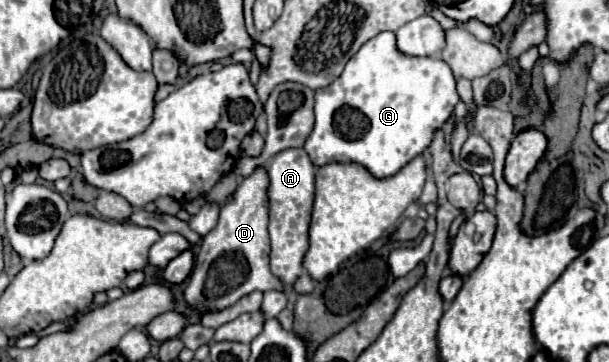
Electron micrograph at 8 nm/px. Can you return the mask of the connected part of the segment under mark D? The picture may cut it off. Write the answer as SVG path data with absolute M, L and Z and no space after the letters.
M258 166L248 178L242 178L238 188L232 194L232 200L228 200L220 208L220 218L214 230L210 230L198 248L194 270L190 274L188 288L184 292L184 298L192 308L196 308L200 314L210 310L222 310L232 306L236 300L240 300L244 294L250 294L254 290L266 292L266 290L284 290L284 284L270 272L268 256L270 256L270 238L268 238L268 172L266 168Z

